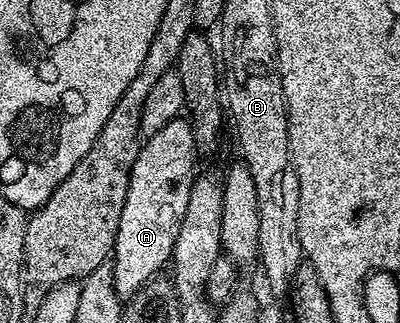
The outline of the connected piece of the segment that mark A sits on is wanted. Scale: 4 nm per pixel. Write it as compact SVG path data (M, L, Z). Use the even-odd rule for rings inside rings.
M178 119L167 127L144 138L131 179L127 187L127 199L119 215L117 238L113 244L111 264L113 282L118 297L135 296L146 283L154 280L161 268L173 256L175 235L179 235L179 223L183 223L183 211L187 211L187 195L191 195L195 168L193 160L199 154L191 135L188 120Z

